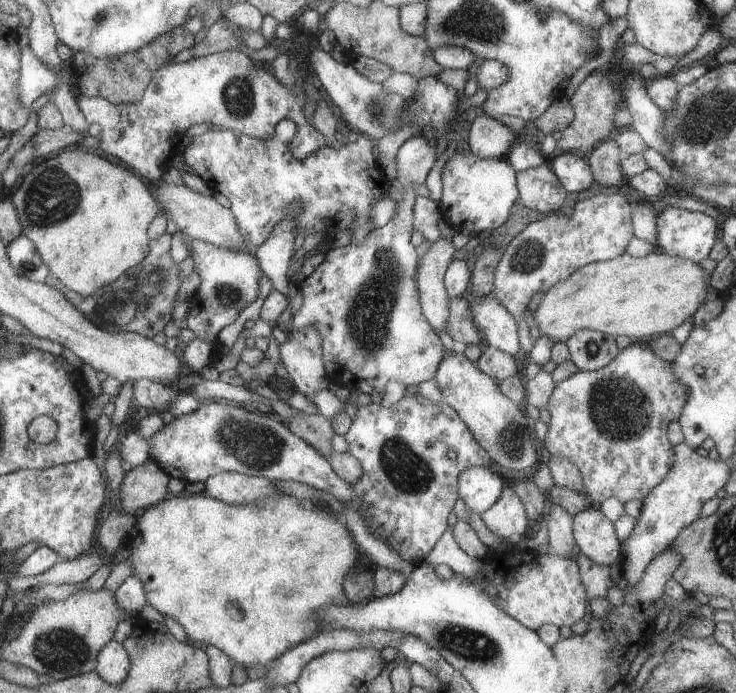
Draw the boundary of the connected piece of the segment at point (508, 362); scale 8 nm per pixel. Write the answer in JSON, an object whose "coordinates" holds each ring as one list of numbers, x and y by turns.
{"coordinates":[[488,347,476,361,476,365,498,383,520,374,516,356,494,347]]}

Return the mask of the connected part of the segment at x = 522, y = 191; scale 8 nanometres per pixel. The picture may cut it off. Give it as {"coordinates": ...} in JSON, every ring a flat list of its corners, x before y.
{"coordinates":[[548,163,516,173,520,202,545,215,557,212,566,200,566,190]]}

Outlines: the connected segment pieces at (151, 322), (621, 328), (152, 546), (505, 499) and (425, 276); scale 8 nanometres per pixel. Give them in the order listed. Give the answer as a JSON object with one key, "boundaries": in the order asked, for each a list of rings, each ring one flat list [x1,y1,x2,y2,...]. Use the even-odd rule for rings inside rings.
{"boundaries":[[[164,233,160,238,150,241,151,248,144,261,133,266,111,285,102,287,102,290,97,290,93,295,86,297,70,291,56,278,50,278,48,285,62,290,65,297,98,327,111,332,136,333,152,338,160,330,164,330,164,326,172,320,170,314,172,314,172,308,175,308,174,300,176,300,178,288,183,284,178,278,180,270,170,258,170,240,173,240,173,236]],[[657,249,643,257,626,253,609,261,590,263,576,270,565,281,557,282,542,294,533,316,538,322,539,335,550,337,554,343,567,341,582,329,600,331,614,338,628,336,633,342,645,341,678,328,679,324,692,318,704,299,712,298,707,293,710,284,705,276,706,273,697,263]],[[204,493,191,496,171,495,165,501,149,506,148,510,136,516,135,526,129,534,128,545,132,547,132,554,128,558,132,575,138,577,142,582,147,604,156,608,162,616,173,618,178,624,181,624,194,644,200,645,206,642,206,644,218,647,231,658,234,664,240,664,244,668,252,665,265,666,270,660,280,657,286,649,293,648,299,642,322,632,324,626,317,618,317,612,324,609,326,605,349,602,344,591,344,582,348,578,352,566,356,566,356,560,358,560,356,544,340,520,332,518,324,510,304,510,299,499,282,494,279,497,258,499,256,502,245,505,222,502]],[[506,486,494,506,482,513,481,517,494,534,520,547,524,542,524,532,528,530,527,512,528,509,513,487]],[[450,234,433,241,422,255,418,266,417,283,421,291,421,309,430,324,436,330,445,330,449,318,449,293,445,287,445,272,454,260,457,248,453,245]]]}

